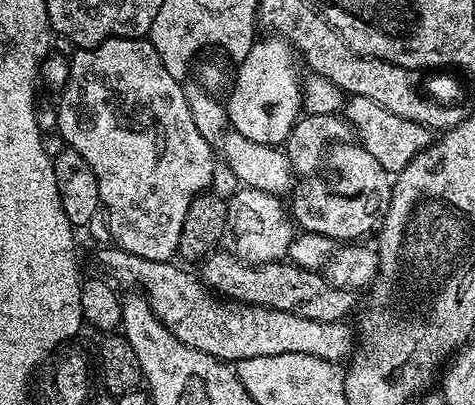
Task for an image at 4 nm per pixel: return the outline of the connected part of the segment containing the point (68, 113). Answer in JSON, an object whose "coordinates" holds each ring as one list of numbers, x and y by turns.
{"coordinates":[[145,37,109,38,73,52,75,54,68,58,68,80,57,95,58,130,66,141,63,143,80,152,92,172,96,172,101,207,108,216,113,243,146,260,171,261,177,255,191,202,211,189,215,147,200,136,192,120,192,108,188,108,187,91,182,90,183,83,168,73,156,48]]}

